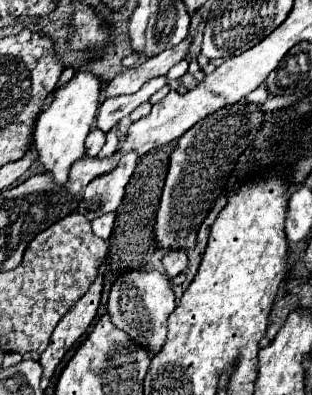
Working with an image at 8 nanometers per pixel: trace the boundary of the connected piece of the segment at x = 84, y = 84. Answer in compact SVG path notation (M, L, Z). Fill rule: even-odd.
M78 71L68 83L56 89L52 103L40 113L34 133L34 147L38 149L40 163L46 167L46 171L52 173L56 183L64 183L68 179L68 171L72 163L82 159L86 155L84 141L94 125L96 111L100 107L100 79L92 73Z

